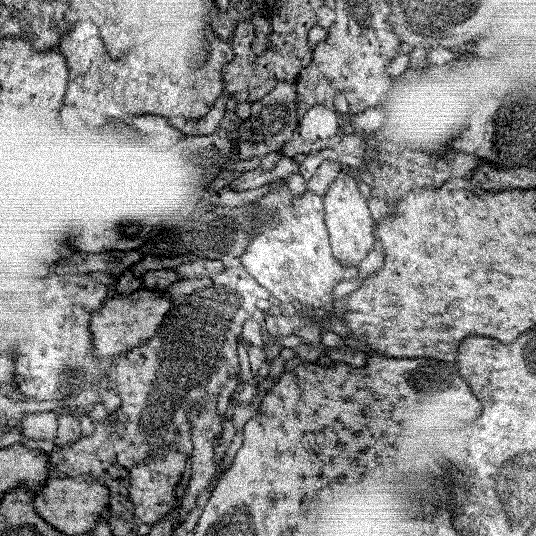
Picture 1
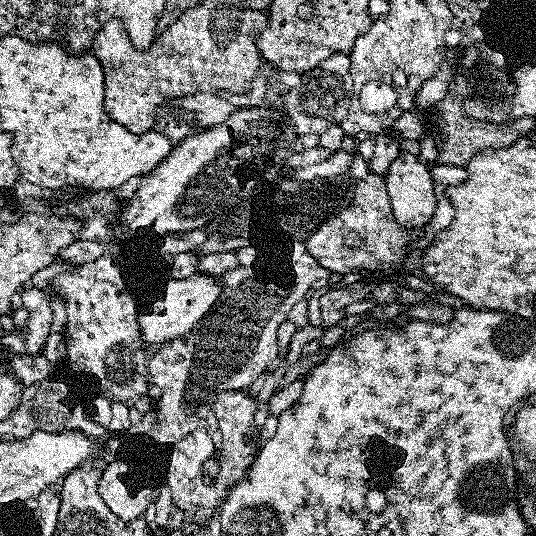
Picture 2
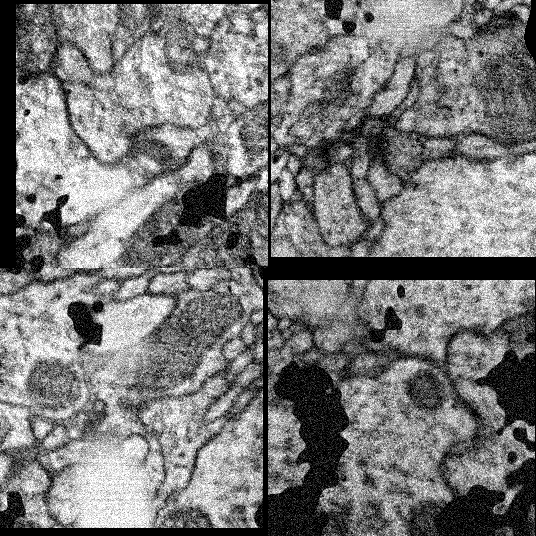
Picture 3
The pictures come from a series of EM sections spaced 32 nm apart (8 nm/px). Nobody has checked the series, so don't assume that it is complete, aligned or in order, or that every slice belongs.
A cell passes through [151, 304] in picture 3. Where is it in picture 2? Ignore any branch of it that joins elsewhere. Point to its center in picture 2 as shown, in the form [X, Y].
[174, 310]

